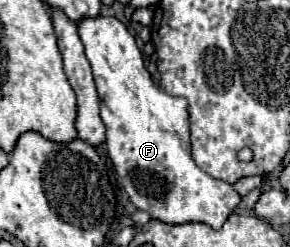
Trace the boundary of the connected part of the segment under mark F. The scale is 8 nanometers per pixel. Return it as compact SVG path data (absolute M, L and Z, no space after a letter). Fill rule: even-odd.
M95 16L95 18L79 18L77 32L85 46L87 60L93 70L93 80L97 86L97 94L101 100L101 118L107 126L107 152L113 160L119 180L129 194L131 202L147 212L151 218L157 218L167 224L185 224L185 222L203 222L211 228L221 228L223 222L233 214L241 196L233 190L231 184L223 180L215 180L205 174L191 158L189 152L189 110L187 100L165 94L159 86L153 84L145 64L141 50L135 44L135 38L129 34L123 22L111 16Z

